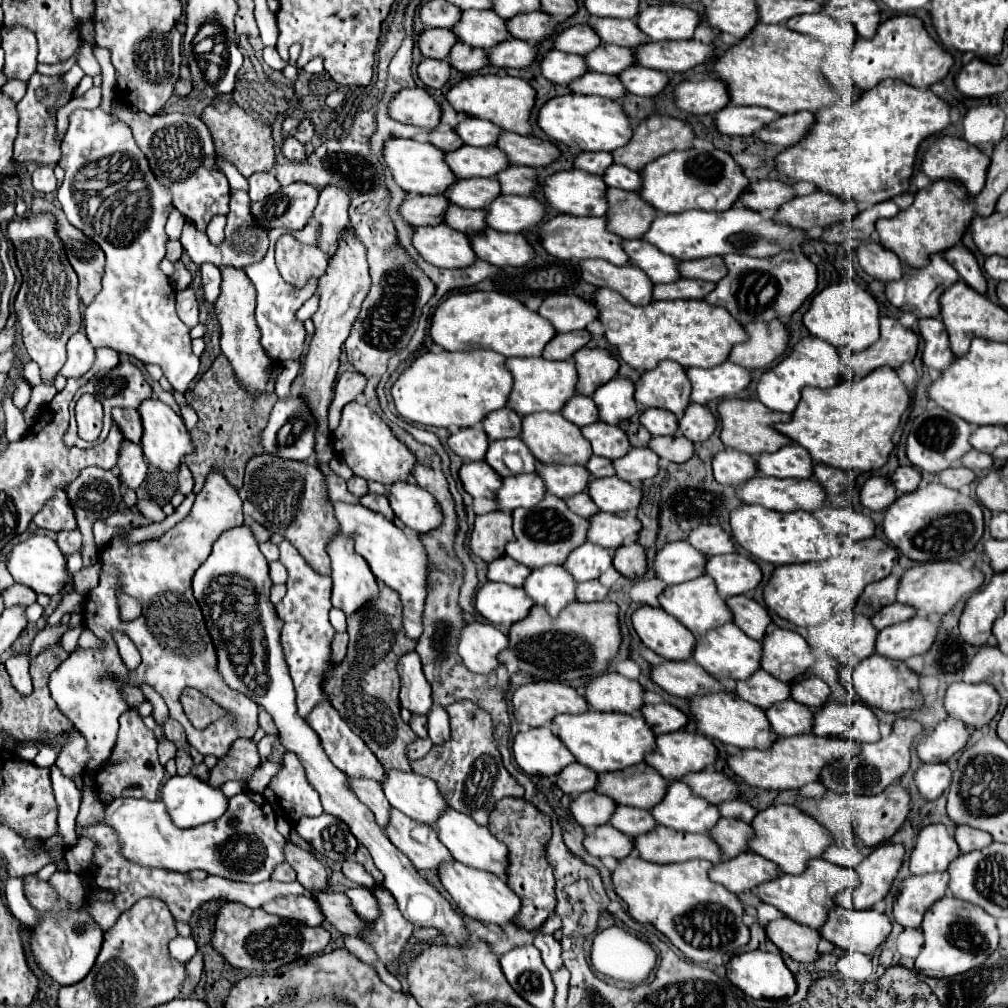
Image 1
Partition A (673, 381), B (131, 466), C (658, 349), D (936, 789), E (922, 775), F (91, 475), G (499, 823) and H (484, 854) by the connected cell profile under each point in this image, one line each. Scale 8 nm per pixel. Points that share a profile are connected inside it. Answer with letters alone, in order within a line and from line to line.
A
B
C
D E
F
G
H

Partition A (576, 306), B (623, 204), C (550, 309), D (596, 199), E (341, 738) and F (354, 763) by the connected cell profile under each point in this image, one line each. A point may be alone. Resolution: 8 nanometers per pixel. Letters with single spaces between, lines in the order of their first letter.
A C
B
D
E F

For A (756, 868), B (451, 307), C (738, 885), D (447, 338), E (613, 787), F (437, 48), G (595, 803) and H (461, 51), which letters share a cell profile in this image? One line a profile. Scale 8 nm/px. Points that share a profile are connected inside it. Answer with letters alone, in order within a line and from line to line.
A C
B D
E
F
G
H

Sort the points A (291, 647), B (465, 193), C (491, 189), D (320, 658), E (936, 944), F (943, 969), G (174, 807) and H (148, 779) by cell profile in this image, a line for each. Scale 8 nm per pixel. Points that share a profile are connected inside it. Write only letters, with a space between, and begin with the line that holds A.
A D
B C
E F
G
H

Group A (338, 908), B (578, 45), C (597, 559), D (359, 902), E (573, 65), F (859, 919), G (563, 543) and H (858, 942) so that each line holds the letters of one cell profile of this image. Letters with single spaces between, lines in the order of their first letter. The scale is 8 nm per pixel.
A
B
C
D
E
F H
G

